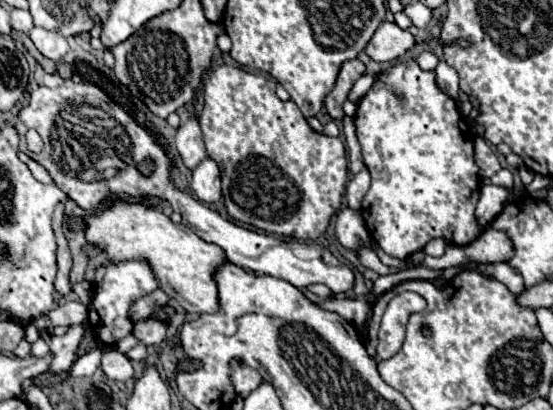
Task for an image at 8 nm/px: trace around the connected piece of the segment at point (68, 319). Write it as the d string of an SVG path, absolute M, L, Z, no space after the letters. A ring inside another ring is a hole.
M68 301L56 309L52 309L48 315L31 322L25 328L25 337L29 343L38 339L38 331L44 327L70 326L76 323L84 323L88 319L88 307L78 301Z

